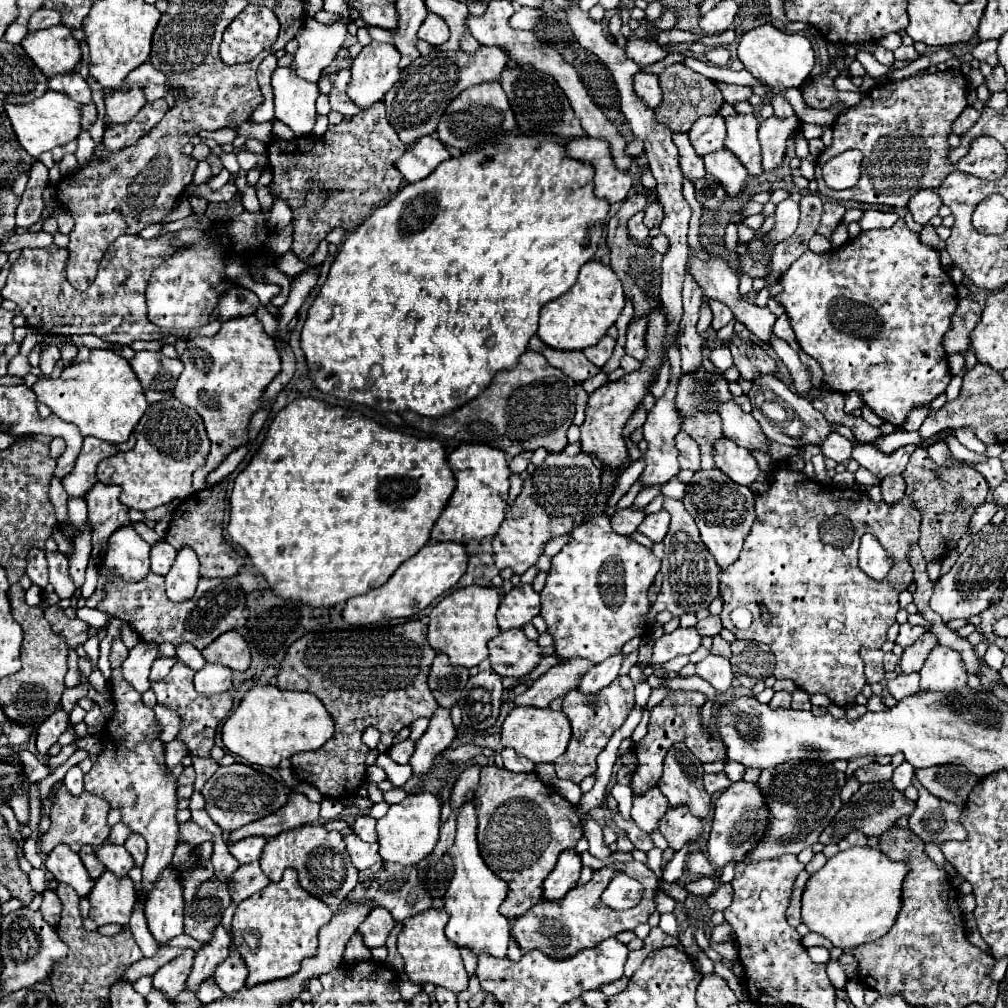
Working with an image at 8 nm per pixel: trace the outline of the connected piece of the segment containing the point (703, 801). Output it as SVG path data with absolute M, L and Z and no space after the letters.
M675 743L663 763L663 775L657 783L671 807L689 805L697 817L707 817L711 811L711 795L703 789L703 763L685 747Z

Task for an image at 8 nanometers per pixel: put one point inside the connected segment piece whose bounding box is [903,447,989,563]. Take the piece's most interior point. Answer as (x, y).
(946, 496)

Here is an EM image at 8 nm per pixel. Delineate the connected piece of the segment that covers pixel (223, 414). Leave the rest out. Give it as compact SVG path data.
M247 315L243 319L223 323L221 331L217 331L213 337L189 339L181 361L185 371L177 379L173 395L203 417L211 441L207 463L193 475L193 489L201 491L205 489L205 475L213 471L233 449L247 443L247 423L259 409L259 397L263 395L265 387L281 371L281 359L275 351L273 337L265 333L261 321L255 315Z

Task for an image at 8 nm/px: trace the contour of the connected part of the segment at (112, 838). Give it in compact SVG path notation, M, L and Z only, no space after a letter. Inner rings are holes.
M117 823L113 829L111 829L111 833L109 833L109 843L113 843L113 845L123 845L125 843L125 839L129 837L129 827L127 825L123 825L123 823Z

